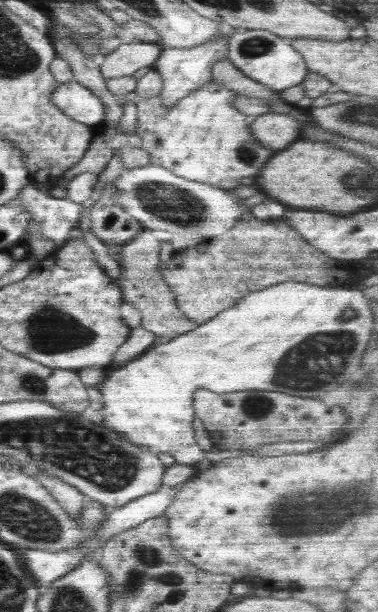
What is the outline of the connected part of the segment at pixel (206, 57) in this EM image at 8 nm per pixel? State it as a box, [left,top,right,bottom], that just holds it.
[152,28,229,108]

